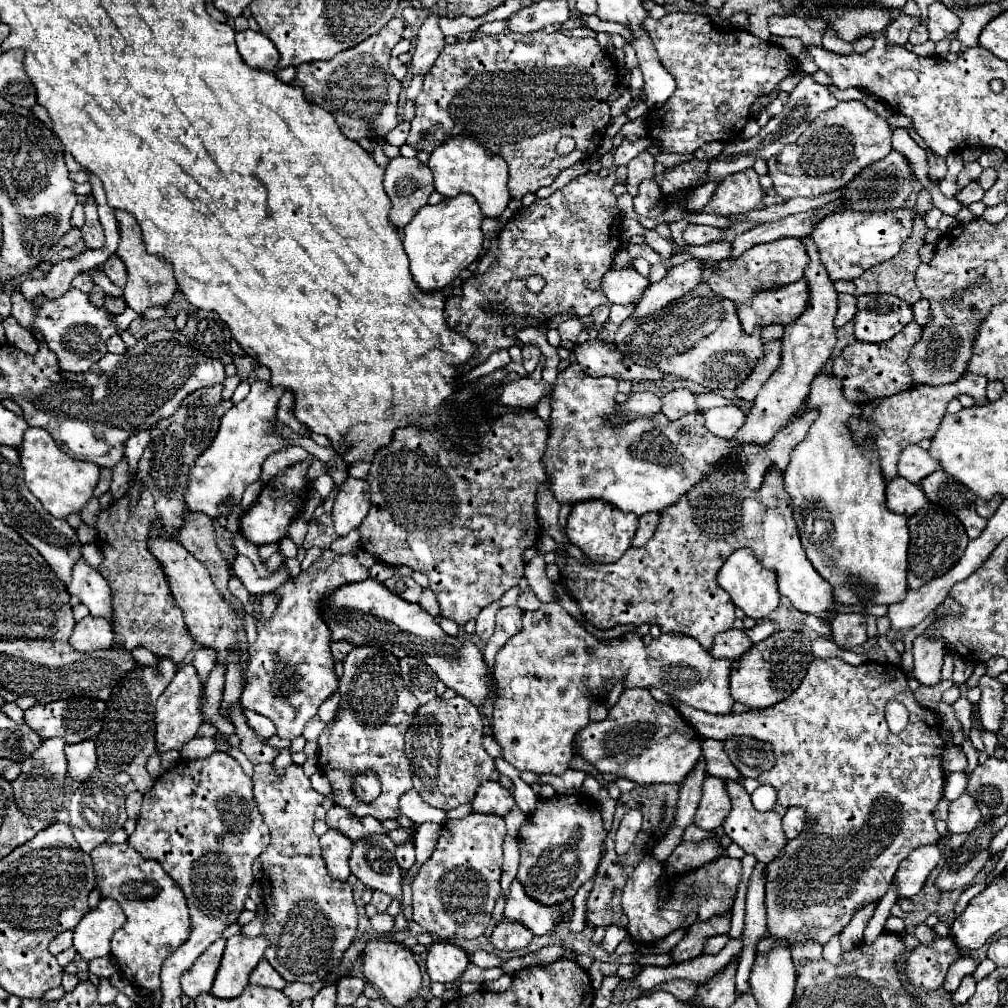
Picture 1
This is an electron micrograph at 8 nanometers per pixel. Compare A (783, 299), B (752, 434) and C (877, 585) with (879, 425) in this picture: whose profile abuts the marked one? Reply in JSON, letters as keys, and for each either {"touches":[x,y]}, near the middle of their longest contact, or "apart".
{"A":"apart","B":"apart","C":{"touches":[848,428]}}

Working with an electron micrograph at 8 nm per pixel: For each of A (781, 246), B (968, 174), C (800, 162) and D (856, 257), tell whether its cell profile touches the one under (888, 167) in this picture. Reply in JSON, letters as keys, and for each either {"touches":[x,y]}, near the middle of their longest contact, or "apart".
{"A":"apart","B":"apart","C":{"touches":[866,166]},"D":{"touches":[871,211]}}

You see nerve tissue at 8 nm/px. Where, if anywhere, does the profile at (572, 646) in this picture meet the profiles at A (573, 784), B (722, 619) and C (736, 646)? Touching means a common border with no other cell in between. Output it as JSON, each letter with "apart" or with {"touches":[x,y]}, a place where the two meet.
{"A":{"touches":[554,774]},"B":{"touches":[689,636]},"C":{"touches":[718,658]}}

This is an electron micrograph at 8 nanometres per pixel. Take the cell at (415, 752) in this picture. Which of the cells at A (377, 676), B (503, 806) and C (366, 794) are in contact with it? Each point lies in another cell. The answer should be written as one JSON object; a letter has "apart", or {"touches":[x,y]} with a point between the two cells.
{"A":{"touches":[404,750]},"B":{"touches":[478,788]},"C":"apart"}

